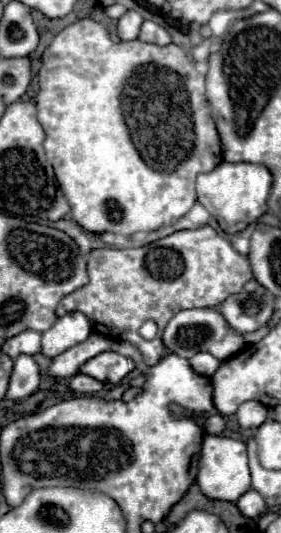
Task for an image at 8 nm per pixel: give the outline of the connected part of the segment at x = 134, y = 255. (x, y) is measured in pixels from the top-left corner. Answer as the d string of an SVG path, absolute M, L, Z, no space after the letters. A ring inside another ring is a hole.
M211 226L179 230L167 238L147 244L145 248L93 250L89 254L87 272L91 278L89 284L65 296L57 306L57 316L75 310L83 312L95 332L107 334L113 340L127 340L135 344L149 366L157 364L165 354L161 334L173 314L185 308L217 308L227 296L237 294L243 284L253 278L249 260ZM151 318L157 322L159 332L149 344L141 338L139 326Z

